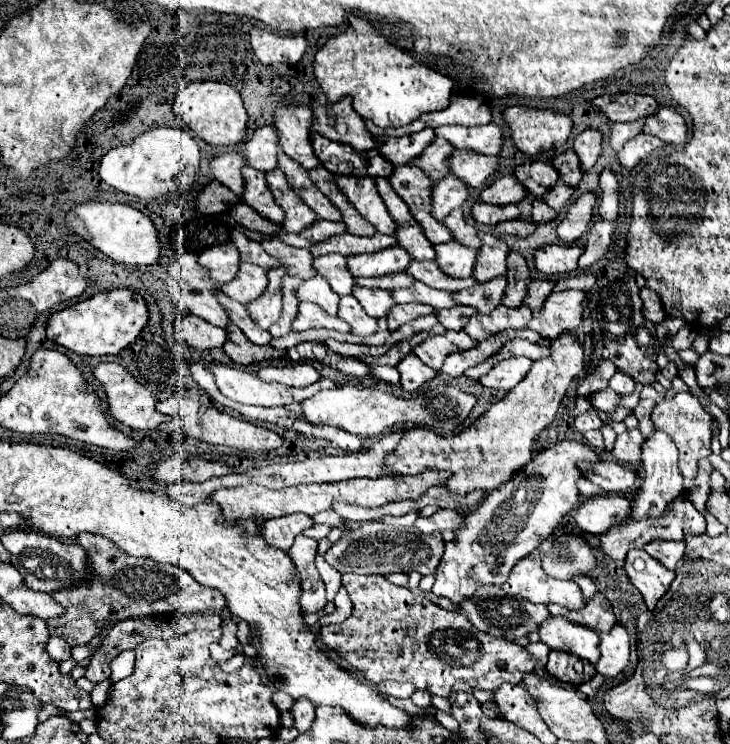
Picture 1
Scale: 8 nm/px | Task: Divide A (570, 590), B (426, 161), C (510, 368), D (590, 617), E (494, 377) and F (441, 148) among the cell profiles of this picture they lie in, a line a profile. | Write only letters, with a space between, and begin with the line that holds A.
A
B F
C E
D

